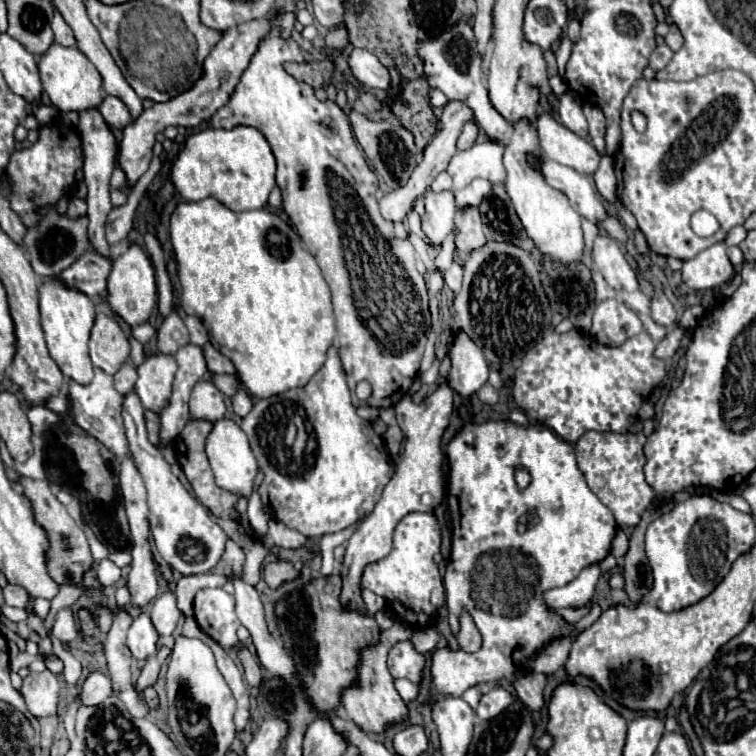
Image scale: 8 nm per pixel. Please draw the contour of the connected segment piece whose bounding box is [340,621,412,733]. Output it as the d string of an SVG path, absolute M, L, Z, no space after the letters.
M396 621L390 629L384 629L380 633L378 645L368 645L366 649L360 649L360 661L358 661L358 673L356 673L358 677L346 689L342 689L340 705L346 709L346 715L366 733L380 733L390 723L402 721L406 717L406 703L402 701L402 697L392 685L392 675L388 673L388 667L386 667L386 655L394 643L410 639L410 635L412 635L410 625L400 621Z

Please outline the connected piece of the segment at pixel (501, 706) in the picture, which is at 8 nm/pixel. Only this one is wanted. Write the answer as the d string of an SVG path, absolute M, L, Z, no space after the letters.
M494 687L490 693L482 695L482 701L476 709L476 715L482 719L492 719L498 713L502 713L512 701L514 701L512 695L504 687Z

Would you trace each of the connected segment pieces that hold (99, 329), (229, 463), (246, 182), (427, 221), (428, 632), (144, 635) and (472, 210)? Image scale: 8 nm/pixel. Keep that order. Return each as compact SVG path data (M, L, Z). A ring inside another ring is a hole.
M98 313L90 335L90 359L94 367L100 367L104 373L114 375L128 359L128 353L128 337L120 325L112 317Z
M222 419L212 423L212 431L206 437L206 455L210 459L216 483L222 489L228 489L238 495L250 495L252 493L252 481L258 473L258 463L254 459L254 453L246 441L246 433L242 433L240 425L232 419Z
M254 127L204 129L186 139L184 149L172 165L172 181L186 201L216 197L234 211L262 209L276 185L276 159L266 137Z
M426 191L426 213L422 217L422 229L430 241L438 247L446 235L454 229L456 199L452 191Z
M434 627L416 629L410 641L412 641L414 649L418 649L418 653L428 653L428 651L434 651L434 647L438 643L438 633Z
M140 613L128 631L128 647L136 659L146 659L156 655L158 633L146 613Z
M466 207L456 213L456 227L460 235L456 237L456 247L462 253L470 253L476 247L486 243L484 233L480 231L480 213L476 207Z

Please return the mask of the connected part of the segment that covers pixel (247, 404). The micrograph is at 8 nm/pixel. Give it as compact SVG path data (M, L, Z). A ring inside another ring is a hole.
M242 387L234 397L232 397L232 407L234 407L234 413L240 415L240 417L246 417L246 413L250 413L252 409L252 397L246 393L246 389Z

